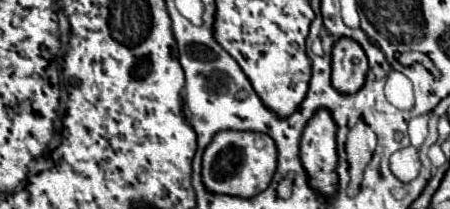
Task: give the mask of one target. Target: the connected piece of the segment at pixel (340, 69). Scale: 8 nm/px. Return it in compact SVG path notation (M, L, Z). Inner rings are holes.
M341 37L331 51L333 87L341 93L353 93L363 87L367 73L367 55L361 45L349 37Z

